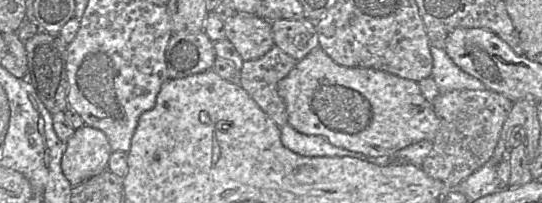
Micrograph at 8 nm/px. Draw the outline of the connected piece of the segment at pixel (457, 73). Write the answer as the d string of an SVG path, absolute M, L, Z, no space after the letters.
M430 46L433 58L431 77L434 79L439 94L453 90L480 90L487 89L485 84L460 69L449 57L444 49Z

